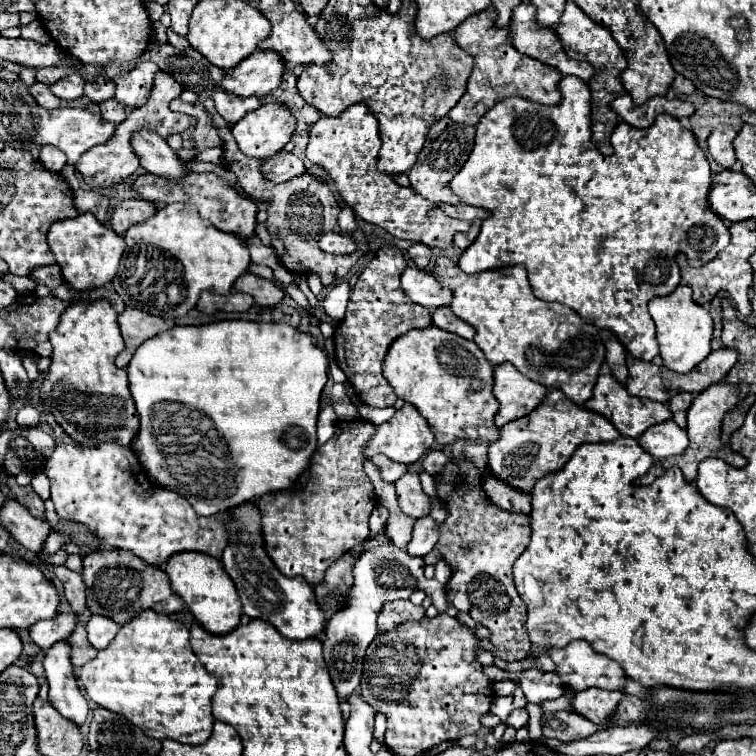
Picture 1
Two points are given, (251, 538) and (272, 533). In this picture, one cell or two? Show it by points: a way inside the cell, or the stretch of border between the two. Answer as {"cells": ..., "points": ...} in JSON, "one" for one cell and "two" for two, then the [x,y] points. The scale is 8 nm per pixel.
{"cells":"two","points":[[252,501],[260,511],[261,533],[263,534],[265,549],[273,560],[275,567],[283,575],[287,577],[303,577],[309,585],[313,586]]}

